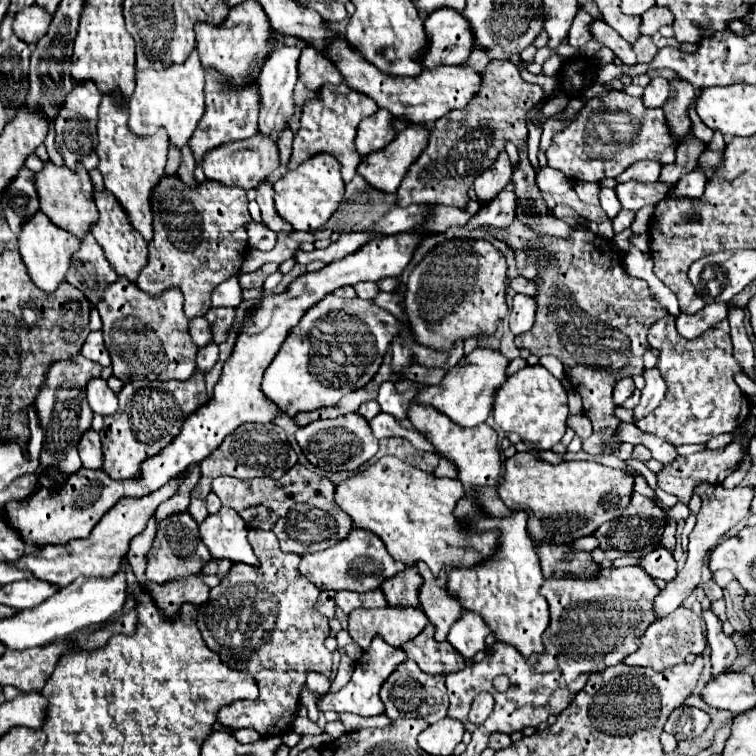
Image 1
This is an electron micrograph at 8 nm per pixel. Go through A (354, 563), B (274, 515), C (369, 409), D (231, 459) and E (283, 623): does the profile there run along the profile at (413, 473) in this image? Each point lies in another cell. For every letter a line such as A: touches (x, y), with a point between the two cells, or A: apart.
A: touches (382, 542)
B: touches (341, 508)
C: apart
D: apart
E: apart

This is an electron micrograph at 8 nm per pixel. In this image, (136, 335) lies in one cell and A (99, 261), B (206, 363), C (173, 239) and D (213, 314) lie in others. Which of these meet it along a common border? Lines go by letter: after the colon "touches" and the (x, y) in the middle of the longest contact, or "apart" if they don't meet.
A: touches (102, 290)
B: touches (195, 358)
C: touches (163, 291)
D: apart

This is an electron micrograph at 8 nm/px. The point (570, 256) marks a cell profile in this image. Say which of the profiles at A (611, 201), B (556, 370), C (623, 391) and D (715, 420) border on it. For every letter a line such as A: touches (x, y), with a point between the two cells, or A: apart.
A: apart
B: touches (561, 363)
C: touches (613, 388)
D: touches (649, 328)

